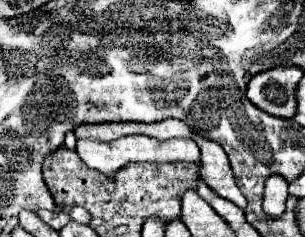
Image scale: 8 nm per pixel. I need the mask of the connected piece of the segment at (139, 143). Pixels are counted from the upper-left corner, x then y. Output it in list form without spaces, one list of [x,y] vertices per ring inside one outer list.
[[[123,136],[113,142],[77,140],[77,154],[89,168],[107,174],[109,178],[113,178],[115,172],[129,162],[155,162],[155,164],[199,162],[199,146],[191,138],[173,138],[173,140],[163,140],[163,142],[155,138],[147,138],[147,136]]]

